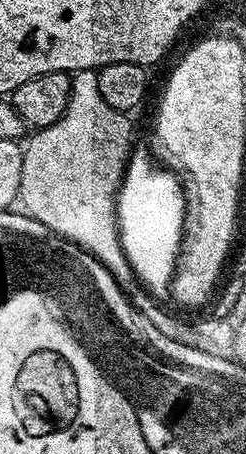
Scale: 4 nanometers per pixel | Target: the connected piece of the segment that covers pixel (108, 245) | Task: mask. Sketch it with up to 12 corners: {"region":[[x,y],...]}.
{"region":[[97,71],[23,148],[27,216],[135,275],[116,224],[130,119]]}

